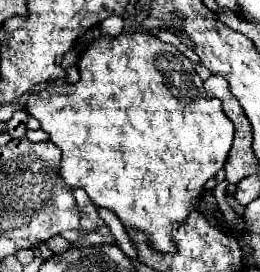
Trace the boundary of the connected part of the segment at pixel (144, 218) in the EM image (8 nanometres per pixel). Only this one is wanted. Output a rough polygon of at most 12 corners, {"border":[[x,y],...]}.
{"border":[[150,32],[28,92],[62,178],[174,252],[234,126]]}

